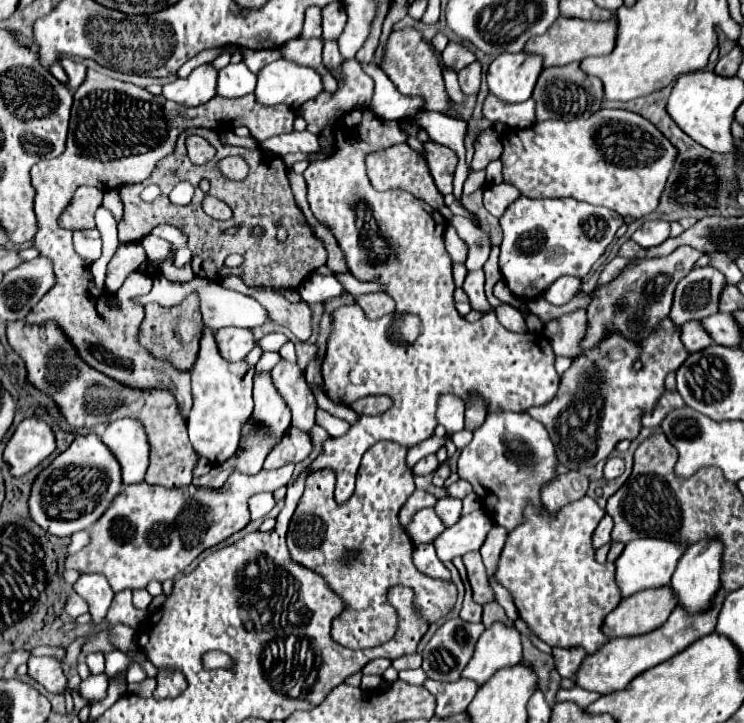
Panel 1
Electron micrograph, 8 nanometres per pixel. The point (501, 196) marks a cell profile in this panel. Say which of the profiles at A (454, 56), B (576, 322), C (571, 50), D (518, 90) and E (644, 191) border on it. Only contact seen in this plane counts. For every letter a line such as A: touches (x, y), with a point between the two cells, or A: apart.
A: apart
B: apart
C: apart
D: apart
E: touches (513, 185)

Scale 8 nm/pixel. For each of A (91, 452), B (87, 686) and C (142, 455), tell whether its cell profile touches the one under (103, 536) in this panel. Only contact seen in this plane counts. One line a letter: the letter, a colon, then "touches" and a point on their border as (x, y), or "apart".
A: touches (107, 509)
B: apart
C: touches (133, 483)

